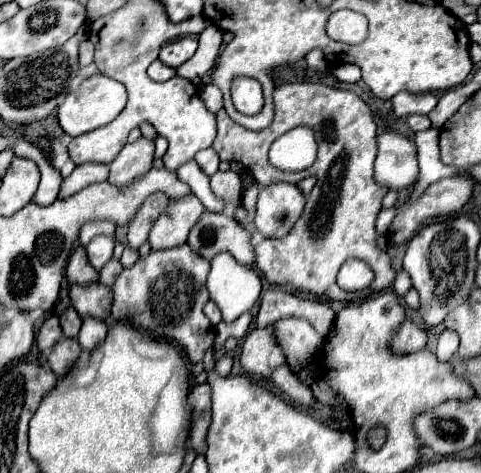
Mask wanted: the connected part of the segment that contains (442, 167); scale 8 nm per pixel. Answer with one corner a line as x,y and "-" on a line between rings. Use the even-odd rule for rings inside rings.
427,129
415,135
415,143
417,143
417,153
419,153
419,169
421,169
421,177
413,186
410,201
414,201
422,195
423,191
443,179
443,177
455,177
457,171
455,167
449,167
441,161
439,157
439,129

